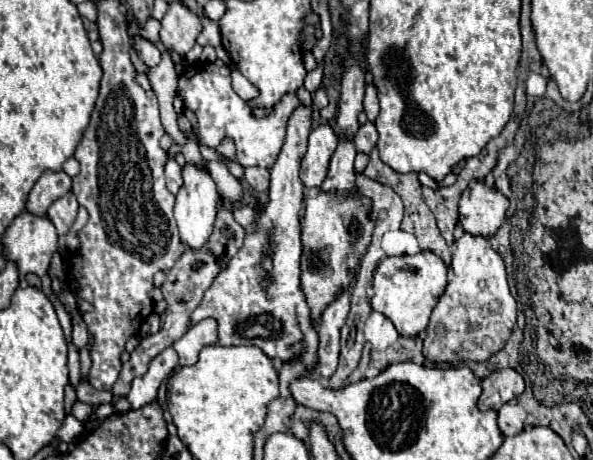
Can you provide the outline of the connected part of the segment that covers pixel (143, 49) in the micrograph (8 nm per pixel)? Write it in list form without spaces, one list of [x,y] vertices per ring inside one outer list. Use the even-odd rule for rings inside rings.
[[[135,35],[135,49],[139,59],[149,67],[155,67],[161,61],[161,51],[151,41],[143,39],[141,35]]]

